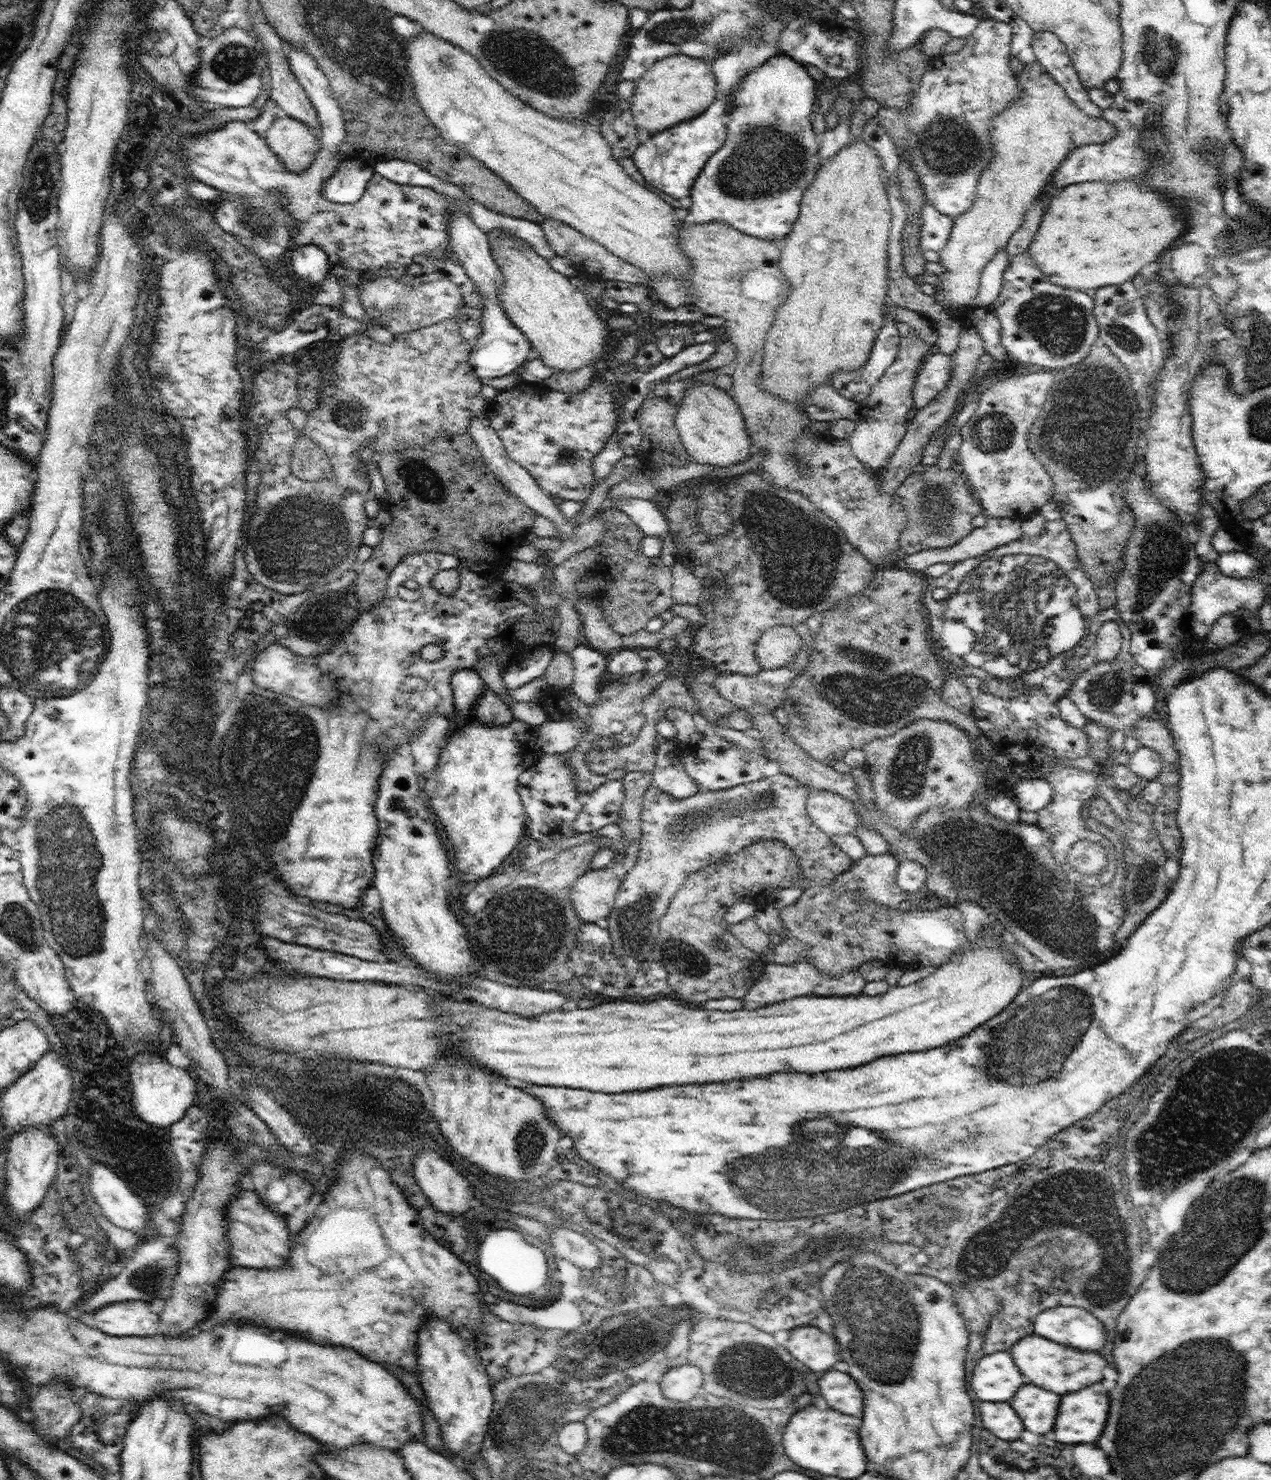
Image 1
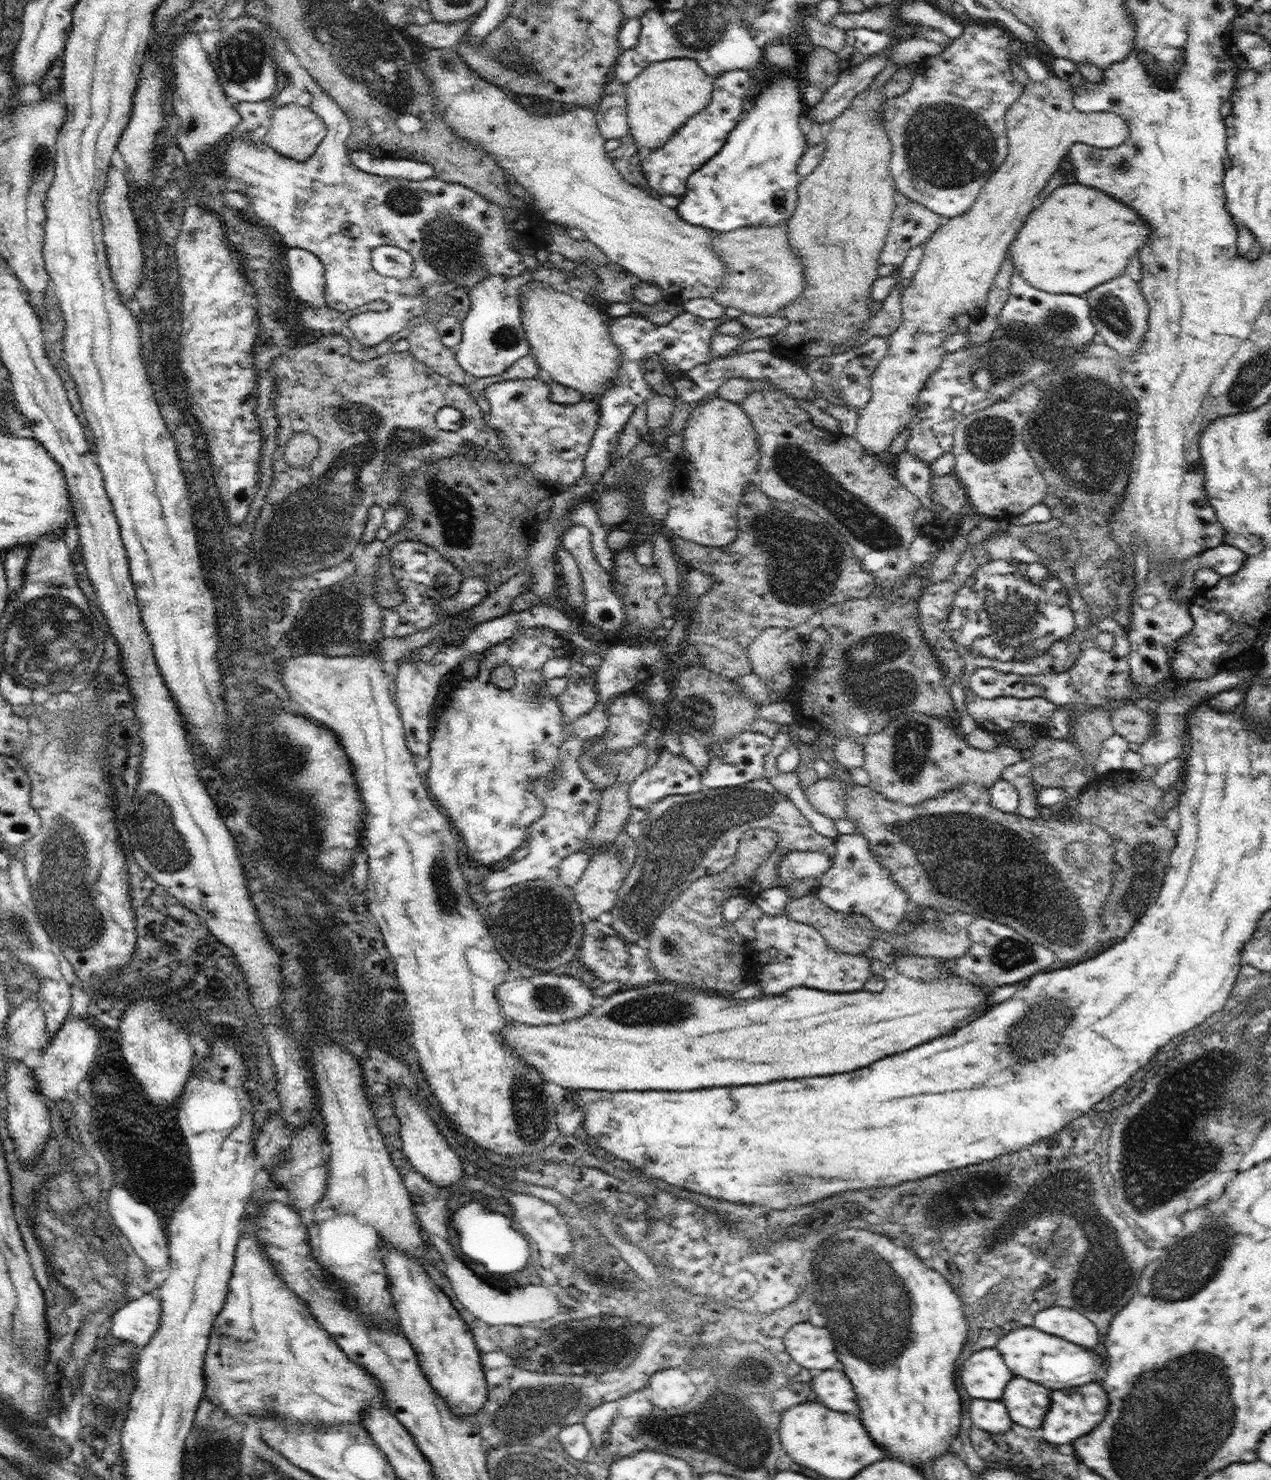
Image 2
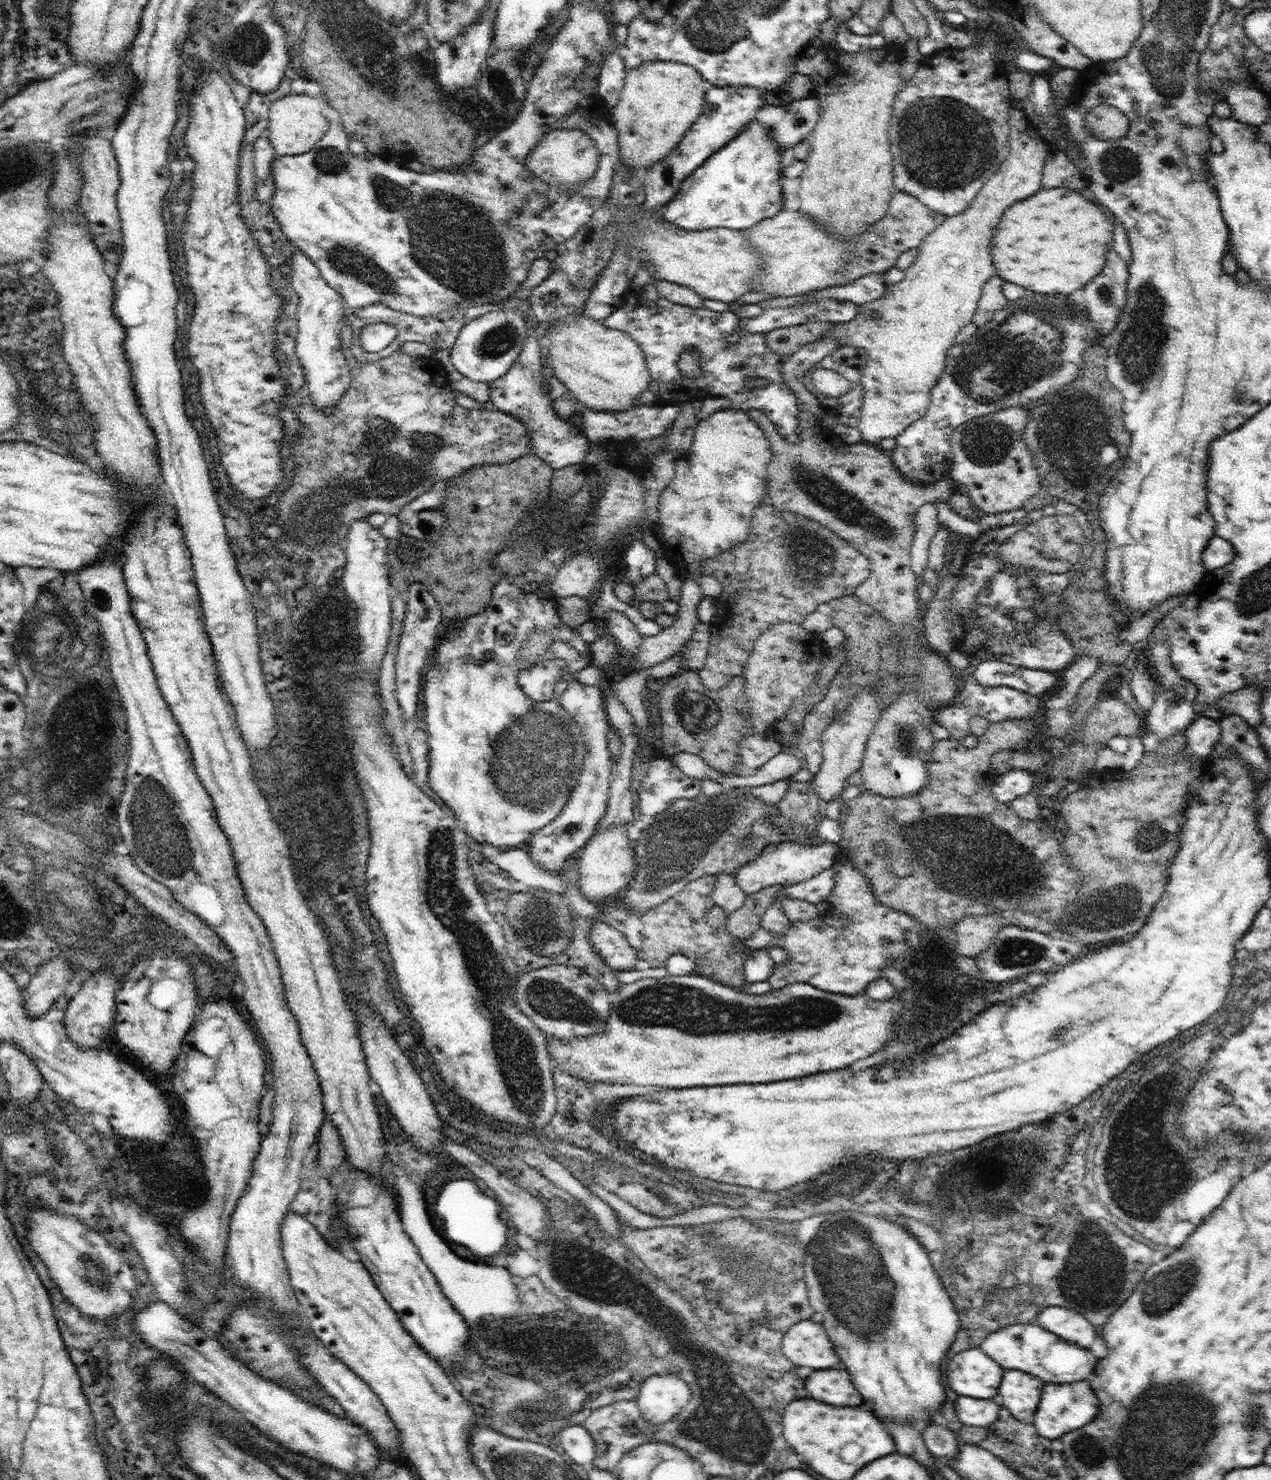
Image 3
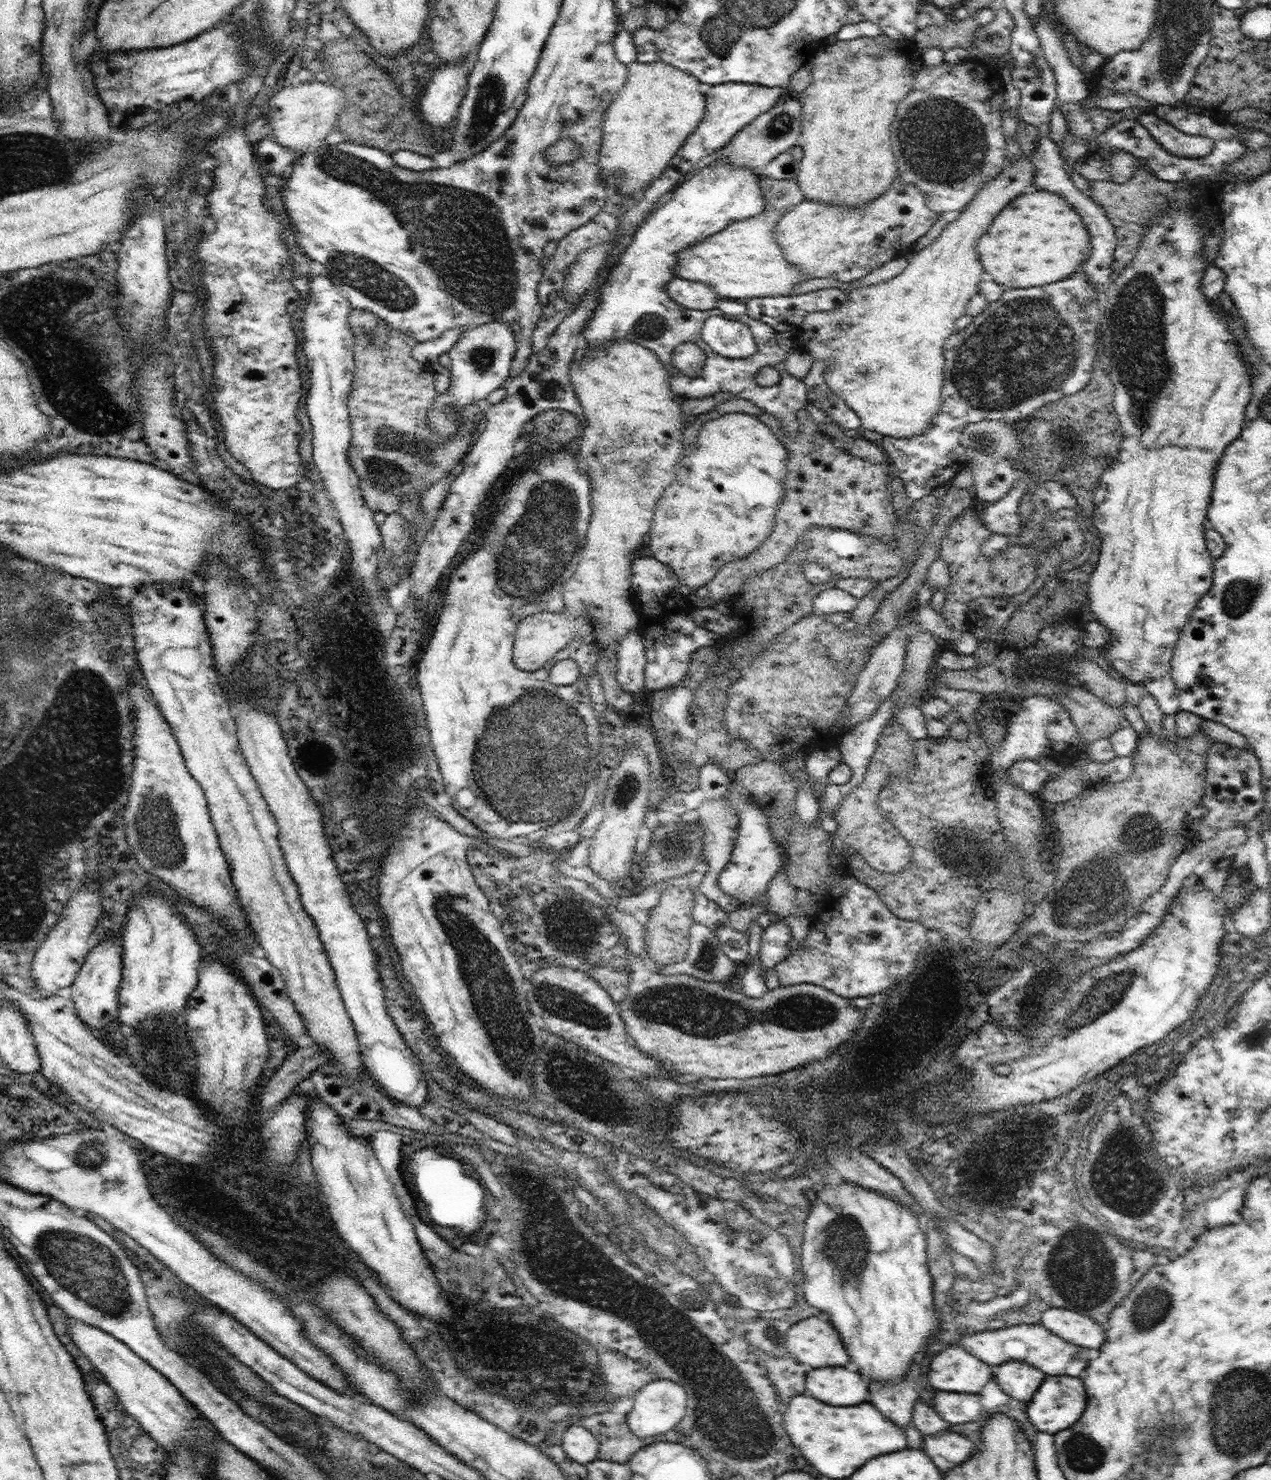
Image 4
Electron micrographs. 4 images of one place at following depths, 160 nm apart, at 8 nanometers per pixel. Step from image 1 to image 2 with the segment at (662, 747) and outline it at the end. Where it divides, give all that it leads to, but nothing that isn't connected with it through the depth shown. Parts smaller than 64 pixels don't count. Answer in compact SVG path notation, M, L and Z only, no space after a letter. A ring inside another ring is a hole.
M662 748L657 763L651 766L649 770L640 773L630 785L628 798L631 811L627 826L636 822L641 823L647 817L650 805L662 800L662 798L666 798L666 796L694 794L701 790L699 770L685 755L675 755L666 748Z

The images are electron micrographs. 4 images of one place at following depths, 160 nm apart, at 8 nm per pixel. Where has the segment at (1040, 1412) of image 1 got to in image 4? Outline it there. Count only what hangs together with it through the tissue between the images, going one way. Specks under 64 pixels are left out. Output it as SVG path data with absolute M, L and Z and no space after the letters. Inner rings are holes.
M1014 1358L998 1365L994 1373L1000 1388L1023 1407L1030 1403L1032 1396L1047 1377L1042 1370Z

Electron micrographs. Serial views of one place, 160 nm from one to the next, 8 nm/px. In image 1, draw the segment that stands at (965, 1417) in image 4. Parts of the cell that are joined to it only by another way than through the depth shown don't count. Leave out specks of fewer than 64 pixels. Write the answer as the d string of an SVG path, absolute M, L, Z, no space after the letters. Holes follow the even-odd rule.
M980 1402L980 1412L986 1430L1002 1440L1018 1440L1024 1432L1023 1422L1008 1402Z

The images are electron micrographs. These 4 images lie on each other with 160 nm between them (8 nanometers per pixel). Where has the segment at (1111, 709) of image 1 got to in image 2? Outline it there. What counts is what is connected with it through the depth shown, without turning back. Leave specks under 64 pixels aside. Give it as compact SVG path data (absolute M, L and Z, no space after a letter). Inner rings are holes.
M1102 617L1087 630L1081 649L1081 654L1073 667L1058 674L1022 675L1018 672L998 671L990 667L976 669L968 682L971 692L980 698L998 696L1034 698L1034 696L1044 696L1055 705L1067 709L1073 706L1104 706L1106 702L1116 700L1116 698L1127 698L1131 701L1131 696L1136 690L1136 684L1129 671L1129 640L1125 628L1120 627L1110 617ZM1104 631L1111 632L1114 636L1115 643L1112 646L1112 651L1104 651L1096 646L1096 637Z

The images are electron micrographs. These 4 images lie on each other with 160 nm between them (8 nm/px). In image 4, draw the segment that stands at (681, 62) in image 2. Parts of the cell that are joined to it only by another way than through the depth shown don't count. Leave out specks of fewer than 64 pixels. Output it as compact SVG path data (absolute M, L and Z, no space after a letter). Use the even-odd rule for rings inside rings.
M638 61L631 62L627 65L628 74L626 77L626 82L624 86L618 91L618 94L612 99L608 110L605 112L605 119L603 124L603 135L602 135L602 144L599 152L599 161L598 164L600 167L600 178L610 182L609 188L612 191L617 191L621 195L627 197L633 194L636 194L639 190L646 190L649 184L654 181L656 178L662 176L662 172L666 170L670 161L674 158L674 155L680 150L681 146L684 144L686 138L688 138L695 130L702 117L705 113L706 101L705 94L702 94L698 90L700 86L700 81L698 78L693 77L690 72L676 69L675 66L668 65L662 61L656 61L651 63L641 63Z

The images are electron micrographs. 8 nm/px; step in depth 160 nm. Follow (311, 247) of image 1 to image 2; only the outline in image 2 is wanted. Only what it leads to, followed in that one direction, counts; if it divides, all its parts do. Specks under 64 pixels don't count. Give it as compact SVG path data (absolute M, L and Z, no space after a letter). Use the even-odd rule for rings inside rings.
M289 248L289 284L295 295L308 307L326 307L325 268L323 262L309 250Z

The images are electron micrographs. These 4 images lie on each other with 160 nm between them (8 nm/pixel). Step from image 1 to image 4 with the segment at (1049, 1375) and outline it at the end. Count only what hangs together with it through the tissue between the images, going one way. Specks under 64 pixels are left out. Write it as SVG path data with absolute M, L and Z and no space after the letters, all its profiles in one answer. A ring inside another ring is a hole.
M1041 1323L1036 1326L1010 1326L1010 1328L1004 1330L986 1330L981 1331L980 1334L962 1336L962 1339L958 1339L958 1346L971 1352L975 1357L978 1357L981 1362L986 1362L986 1365L998 1366L1010 1361L1010 1358L1014 1358L1014 1360L1029 1363L1047 1375L1058 1376L1067 1374L1072 1377L1082 1377L1090 1362L1088 1360L1088 1348L1064 1341L1060 1336L1050 1333L1050 1330Z

